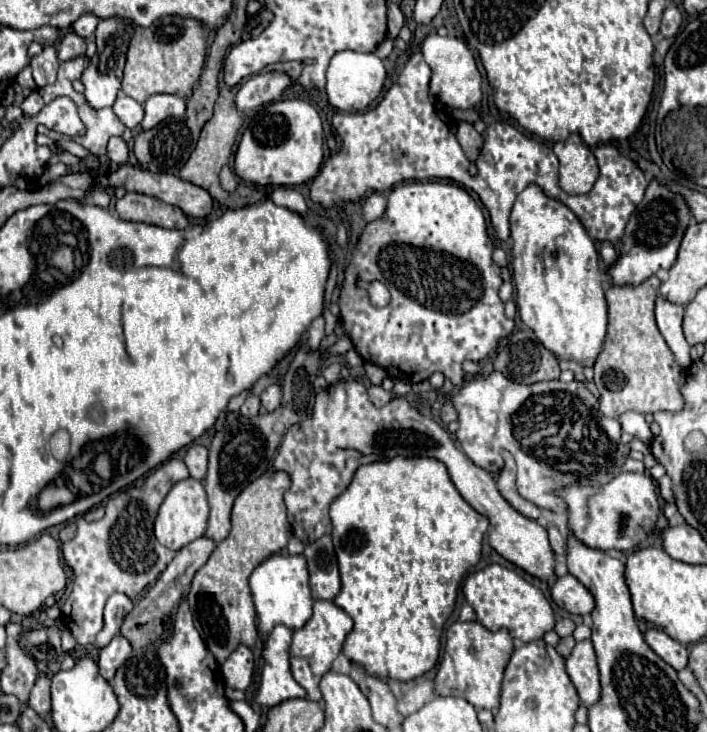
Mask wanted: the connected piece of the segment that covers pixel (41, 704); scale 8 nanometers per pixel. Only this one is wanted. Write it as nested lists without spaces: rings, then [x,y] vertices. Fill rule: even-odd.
[[[39,672],[37,680],[35,680],[35,686],[31,690],[31,696],[29,696],[29,706],[39,714],[39,716],[47,716],[47,712],[51,710],[51,696],[49,696],[49,686],[51,686],[51,680],[47,678],[45,672]]]

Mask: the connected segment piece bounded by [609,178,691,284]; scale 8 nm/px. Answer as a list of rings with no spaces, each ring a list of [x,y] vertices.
[[[653,178],[645,190],[645,198],[637,206],[625,228],[625,236],[619,248],[619,260],[609,268],[613,284],[641,284],[657,270],[669,270],[675,264],[677,250],[681,246],[689,222],[691,212],[685,204],[685,198],[663,186],[661,180]]]

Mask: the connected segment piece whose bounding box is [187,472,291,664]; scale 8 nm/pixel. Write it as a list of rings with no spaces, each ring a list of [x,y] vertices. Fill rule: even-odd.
[[[265,472],[243,488],[233,504],[229,536],[215,546],[207,564],[197,570],[192,580],[187,602],[193,612],[195,628],[201,632],[209,652],[219,664],[223,664],[239,644],[251,648],[257,640],[255,608],[247,580],[265,558],[281,552],[287,546],[291,528],[287,522],[283,494],[289,486],[291,480],[285,472]]]

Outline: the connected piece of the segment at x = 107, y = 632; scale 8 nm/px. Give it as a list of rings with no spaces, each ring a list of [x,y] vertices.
[[[113,594],[107,604],[105,604],[105,626],[103,630],[97,634],[97,640],[95,640],[95,648],[105,648],[111,638],[119,632],[125,616],[129,614],[129,610],[133,608],[133,600],[125,594]]]

